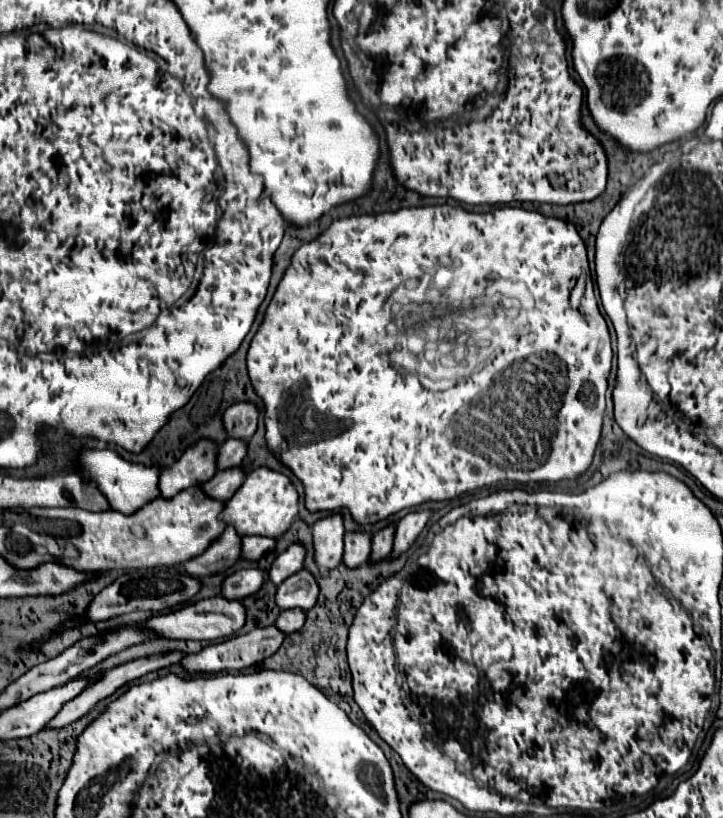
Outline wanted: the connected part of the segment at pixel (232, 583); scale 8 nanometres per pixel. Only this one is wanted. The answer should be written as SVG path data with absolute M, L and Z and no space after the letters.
M244 568L244 570L238 570L238 572L230 574L224 580L222 594L224 594L224 598L240 600L244 596L256 594L256 590L260 590L262 584L264 584L264 572L262 570L258 570L258 568Z

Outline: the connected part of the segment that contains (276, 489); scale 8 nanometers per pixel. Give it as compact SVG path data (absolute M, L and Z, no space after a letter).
M260 466L246 476L240 490L228 500L224 522L232 524L240 536L256 534L256 536L280 538L292 526L292 520L298 516L298 500L300 496L286 474Z

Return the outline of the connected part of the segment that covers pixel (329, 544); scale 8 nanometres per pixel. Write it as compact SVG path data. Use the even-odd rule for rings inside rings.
M330 514L312 526L316 562L322 568L336 568L344 556L344 518Z

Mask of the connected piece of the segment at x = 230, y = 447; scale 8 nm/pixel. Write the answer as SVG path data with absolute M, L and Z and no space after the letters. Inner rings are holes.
M228 438L228 440L220 446L220 454L218 454L218 470L226 470L226 468L238 466L238 464L242 462L242 458L246 456L246 448L248 448L248 442Z

